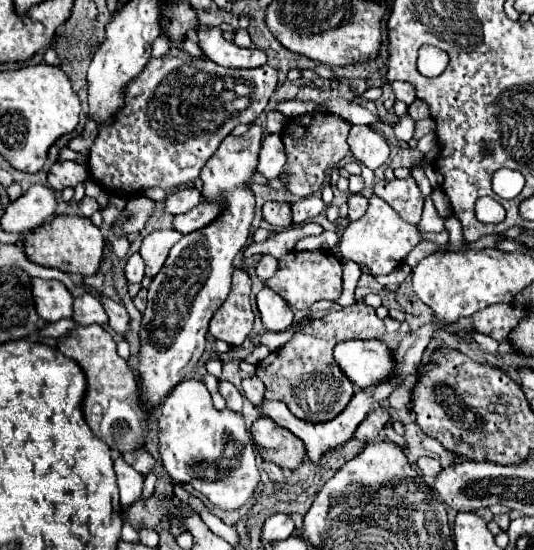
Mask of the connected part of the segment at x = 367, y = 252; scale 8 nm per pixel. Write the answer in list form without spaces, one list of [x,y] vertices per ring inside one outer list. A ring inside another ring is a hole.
[[[373,196],[369,200],[369,210],[365,212],[363,218],[349,222],[349,226],[343,232],[341,238],[341,254],[343,258],[355,260],[357,264],[369,266],[373,276],[381,276],[381,274],[389,274],[395,268],[401,266],[403,258],[419,244],[419,242],[433,242],[437,246],[445,246],[449,242],[449,234],[447,232],[421,232],[417,224],[409,224],[405,220],[401,220],[397,216],[397,212],[393,212],[393,208],[389,208],[389,204],[385,204],[385,200]]]

